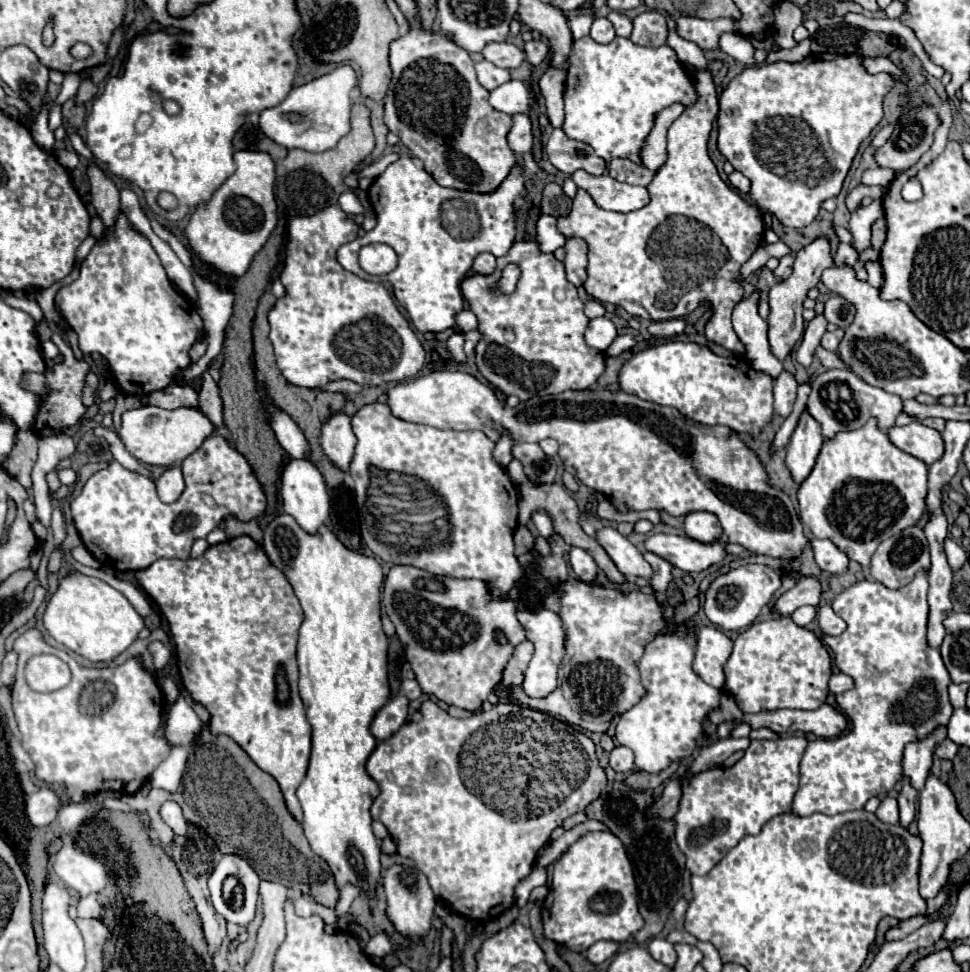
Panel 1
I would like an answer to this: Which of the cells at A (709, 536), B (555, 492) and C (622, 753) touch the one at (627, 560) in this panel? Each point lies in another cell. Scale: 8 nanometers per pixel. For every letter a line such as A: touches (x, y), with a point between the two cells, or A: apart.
A: apart
B: touches (610, 558)
C: apart

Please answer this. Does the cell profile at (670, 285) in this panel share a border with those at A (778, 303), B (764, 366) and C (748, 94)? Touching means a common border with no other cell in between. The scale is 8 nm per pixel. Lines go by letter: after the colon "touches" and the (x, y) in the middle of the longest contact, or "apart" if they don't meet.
A: apart
B: touches (733, 327)
C: touches (718, 108)

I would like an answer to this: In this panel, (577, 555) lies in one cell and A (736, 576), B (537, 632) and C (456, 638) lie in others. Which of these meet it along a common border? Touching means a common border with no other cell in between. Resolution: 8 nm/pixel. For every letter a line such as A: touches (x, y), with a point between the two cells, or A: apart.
A: apart
B: apart
C: apart

